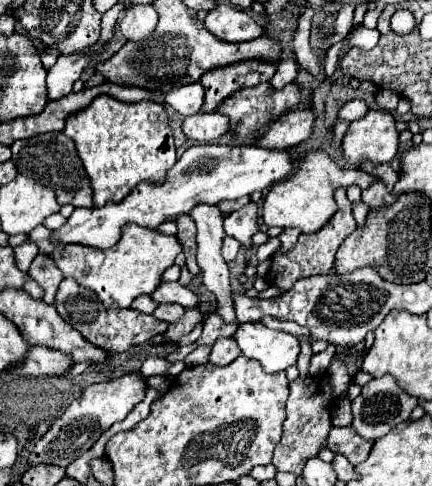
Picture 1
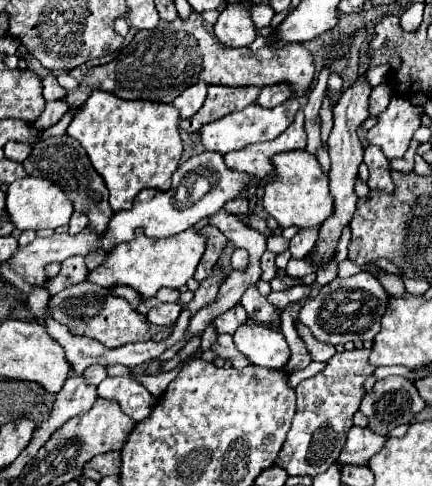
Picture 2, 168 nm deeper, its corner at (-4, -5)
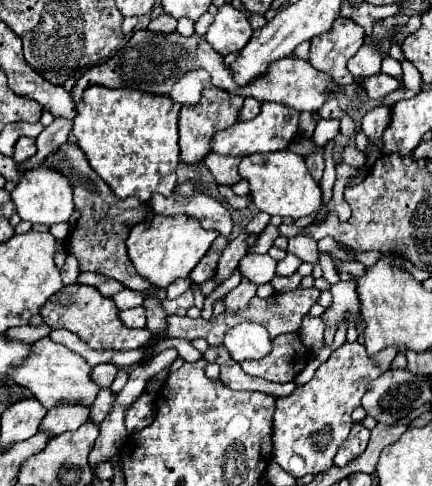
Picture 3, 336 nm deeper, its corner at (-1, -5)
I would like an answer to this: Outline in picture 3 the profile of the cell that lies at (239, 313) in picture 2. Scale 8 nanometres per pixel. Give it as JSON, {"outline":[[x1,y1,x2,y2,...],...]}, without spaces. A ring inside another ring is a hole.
{"outline":[[244,278,234,290,228,292,228,296,226,296,226,308,228,310,244,310,254,294,256,294,256,284,248,282]]}

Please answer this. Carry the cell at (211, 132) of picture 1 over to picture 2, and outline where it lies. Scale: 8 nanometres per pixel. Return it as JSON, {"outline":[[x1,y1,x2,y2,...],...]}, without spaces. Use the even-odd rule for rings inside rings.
{"outline":[[289,98,287,102,267,110,267,108,261,108,259,104,251,104,247,106,245,110,239,110,239,112,233,112,229,116,223,116,211,124,205,124,201,130,199,130,199,136,201,136,201,142,207,150,215,150,215,152,221,152,221,154,227,154,231,150,241,150,249,144,255,144,255,142,265,142,265,140,273,140,277,138,295,118,299,110,299,102,295,98]]}

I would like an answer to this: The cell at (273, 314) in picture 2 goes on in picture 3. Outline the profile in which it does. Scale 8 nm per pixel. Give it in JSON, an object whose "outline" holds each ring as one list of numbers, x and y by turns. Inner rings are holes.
{"outline":[[246,254,240,260,240,270,242,270,244,278,248,278,256,284,264,284,264,282,270,282,276,276,276,260,272,260,268,254,266,256]]}

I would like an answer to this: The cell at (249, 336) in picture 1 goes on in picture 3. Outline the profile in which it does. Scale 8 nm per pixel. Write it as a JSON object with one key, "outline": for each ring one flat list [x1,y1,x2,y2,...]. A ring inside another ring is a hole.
{"outline":[[244,322,230,328,224,336,224,348,230,352,234,362,260,360,270,354,272,340,268,330,256,322]]}

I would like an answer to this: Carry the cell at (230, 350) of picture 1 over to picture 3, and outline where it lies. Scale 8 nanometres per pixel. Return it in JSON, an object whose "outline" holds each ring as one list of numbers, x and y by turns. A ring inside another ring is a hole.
{"outline":[[282,334,272,342,272,352,262,360,242,362,248,376,258,376,270,382,292,382,308,364,310,354,300,342,298,334]]}

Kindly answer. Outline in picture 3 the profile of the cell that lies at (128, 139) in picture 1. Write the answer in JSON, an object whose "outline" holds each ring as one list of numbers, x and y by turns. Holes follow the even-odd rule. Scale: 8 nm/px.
{"outline":[[88,86,82,100,76,104,76,112,72,136,86,154,90,166,118,198,136,196,148,202,156,192,172,196,176,188,176,166,180,162,180,106,160,94]]}

